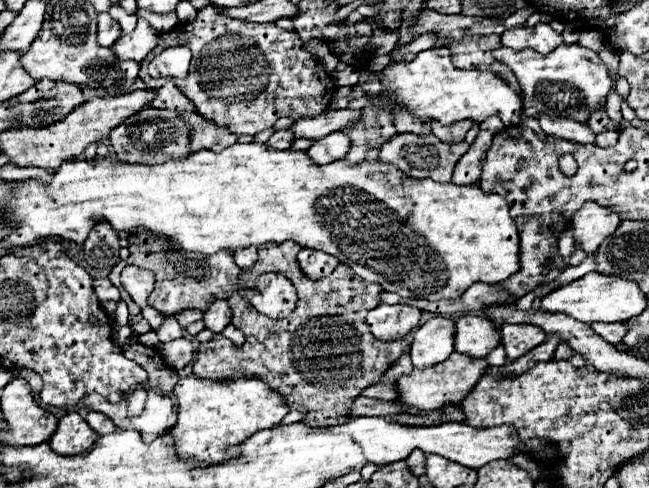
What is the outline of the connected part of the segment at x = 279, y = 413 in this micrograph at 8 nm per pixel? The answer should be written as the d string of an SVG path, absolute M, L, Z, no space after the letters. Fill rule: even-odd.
M182 378L174 394L178 398L178 424L170 430L176 440L176 454L190 466L220 464L240 454L242 440L254 432L274 428L290 412L286 398L274 392L266 382L258 378L238 380L206 380L206 378Z

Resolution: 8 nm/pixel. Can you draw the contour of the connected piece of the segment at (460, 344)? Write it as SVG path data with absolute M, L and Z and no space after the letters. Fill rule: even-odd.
M466 314L456 320L456 352L484 358L500 344L500 328L490 320Z

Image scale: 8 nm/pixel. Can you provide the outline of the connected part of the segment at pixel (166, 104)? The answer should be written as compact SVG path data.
M168 82L166 86L162 86L158 90L156 100L150 104L152 108L166 108L166 110L178 110L178 112L194 112L194 104L192 100L188 100L178 88L174 88L172 82Z

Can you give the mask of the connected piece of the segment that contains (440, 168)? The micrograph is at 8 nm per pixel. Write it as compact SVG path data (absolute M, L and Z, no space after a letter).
M396 134L392 136L380 150L378 160L394 164L398 170L402 170L410 178L432 178L434 182L450 182L452 170L460 156L470 148L468 142L460 144L444 144L434 134L418 136L418 134Z

